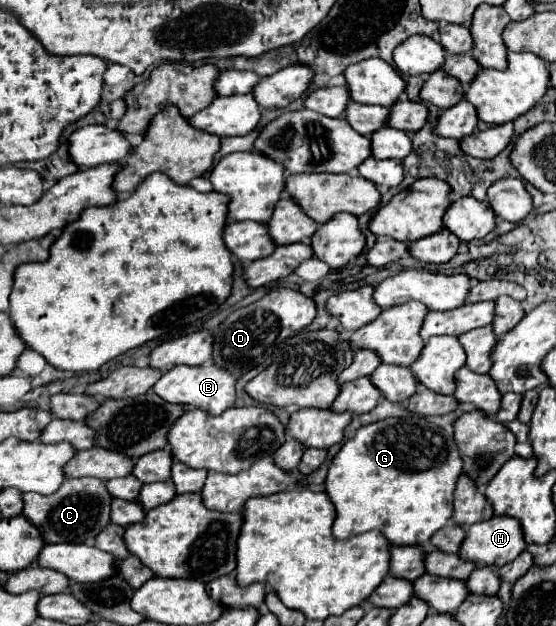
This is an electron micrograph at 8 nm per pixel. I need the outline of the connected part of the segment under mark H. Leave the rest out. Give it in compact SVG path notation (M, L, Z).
M493 516L467 528L461 554L463 558L471 558L479 564L503 566L515 560L525 548L527 542L523 538L519 520L515 522L511 516Z

